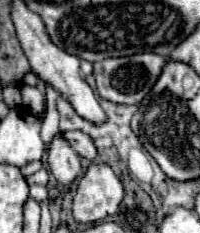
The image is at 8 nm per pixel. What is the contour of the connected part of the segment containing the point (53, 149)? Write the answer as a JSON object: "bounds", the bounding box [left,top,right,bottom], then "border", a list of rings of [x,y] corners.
{"bounds":[47,133,81,189],"border":[[[57,133],[51,143],[47,145],[47,163],[53,173],[53,177],[67,189],[71,181],[79,175],[81,171],[81,161],[79,155],[71,149],[69,141]]]}

